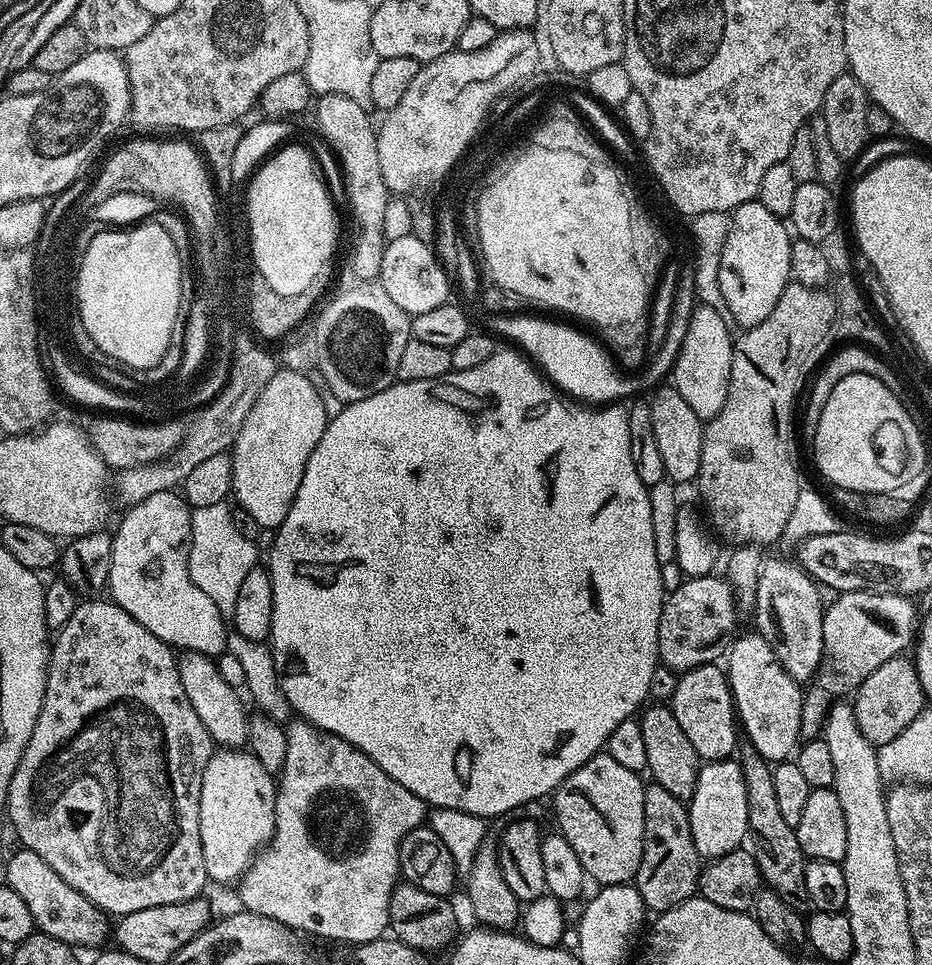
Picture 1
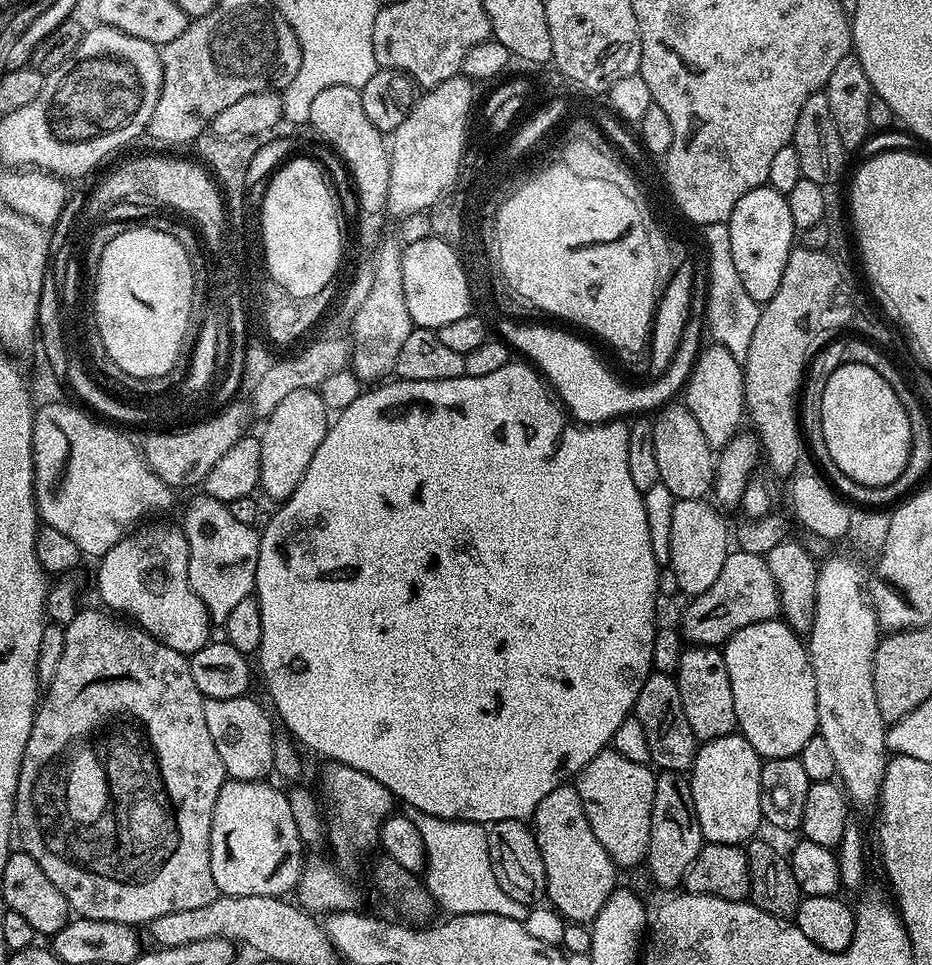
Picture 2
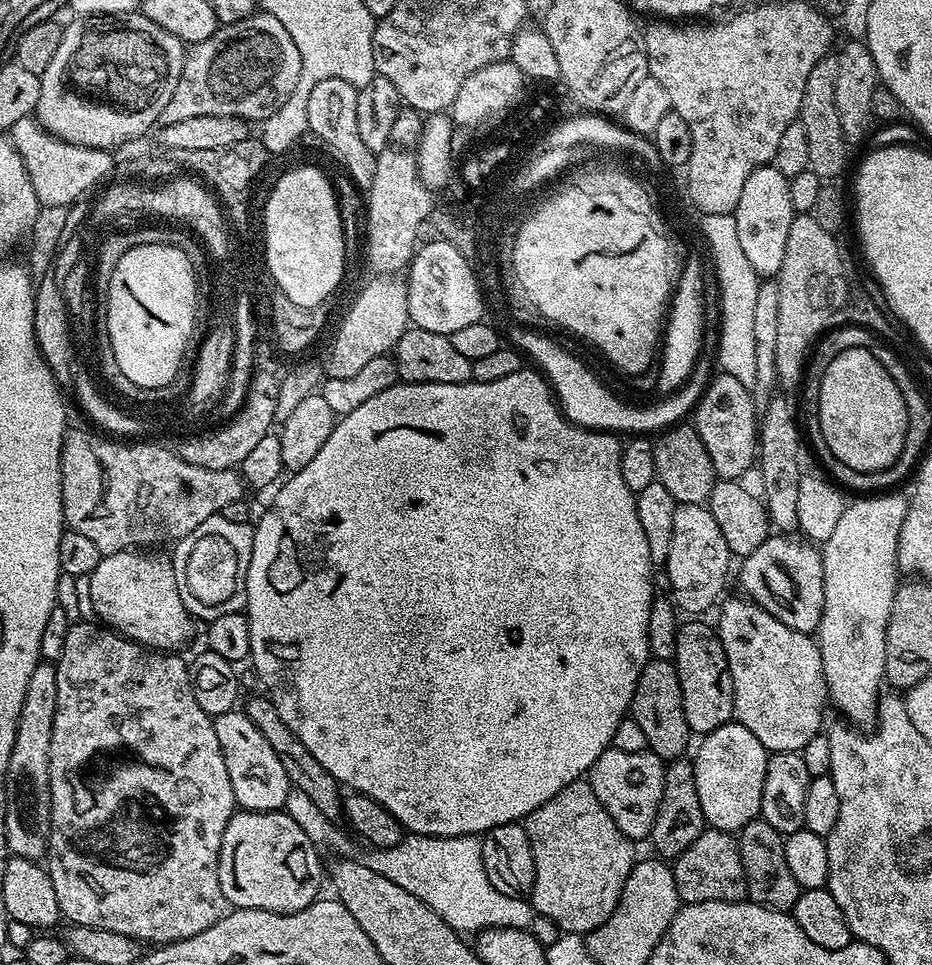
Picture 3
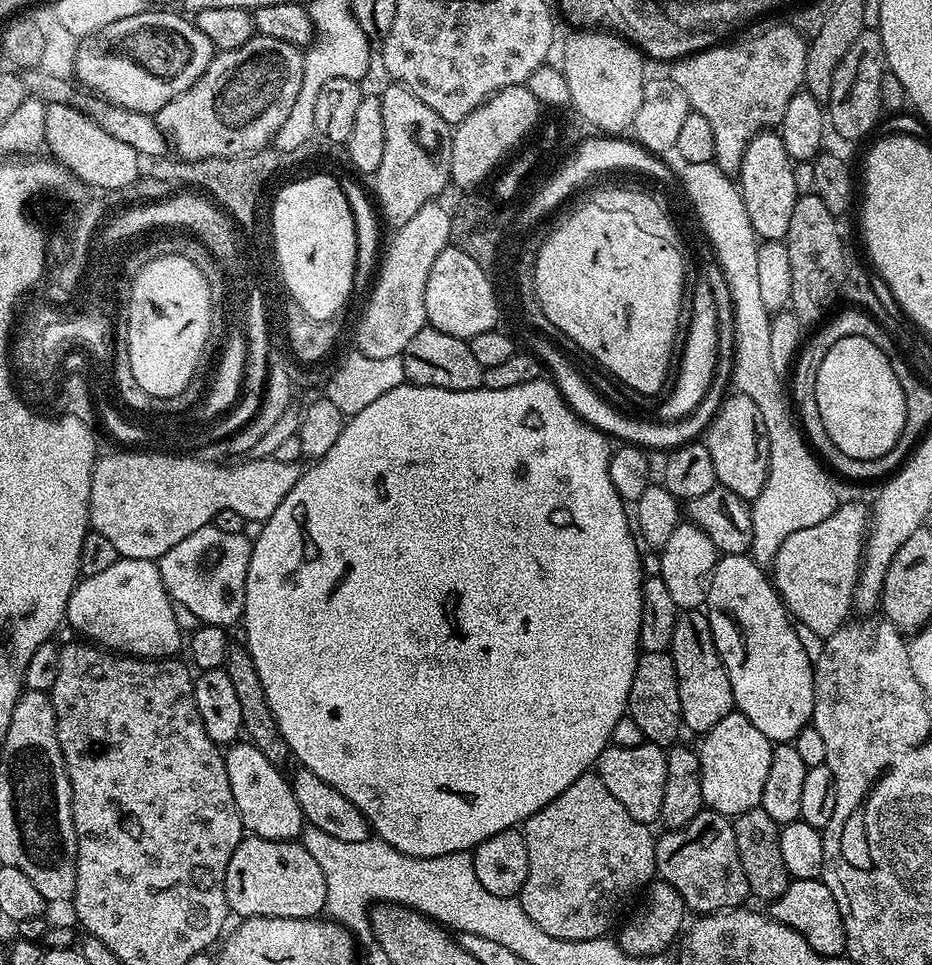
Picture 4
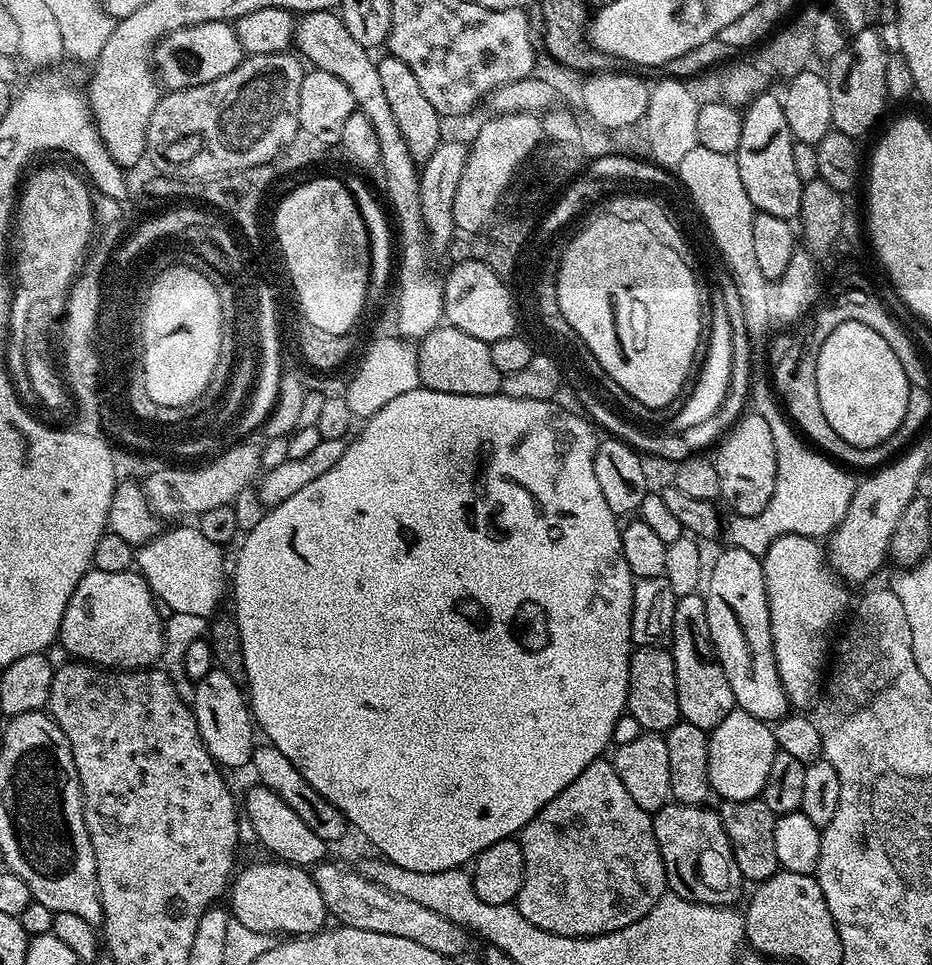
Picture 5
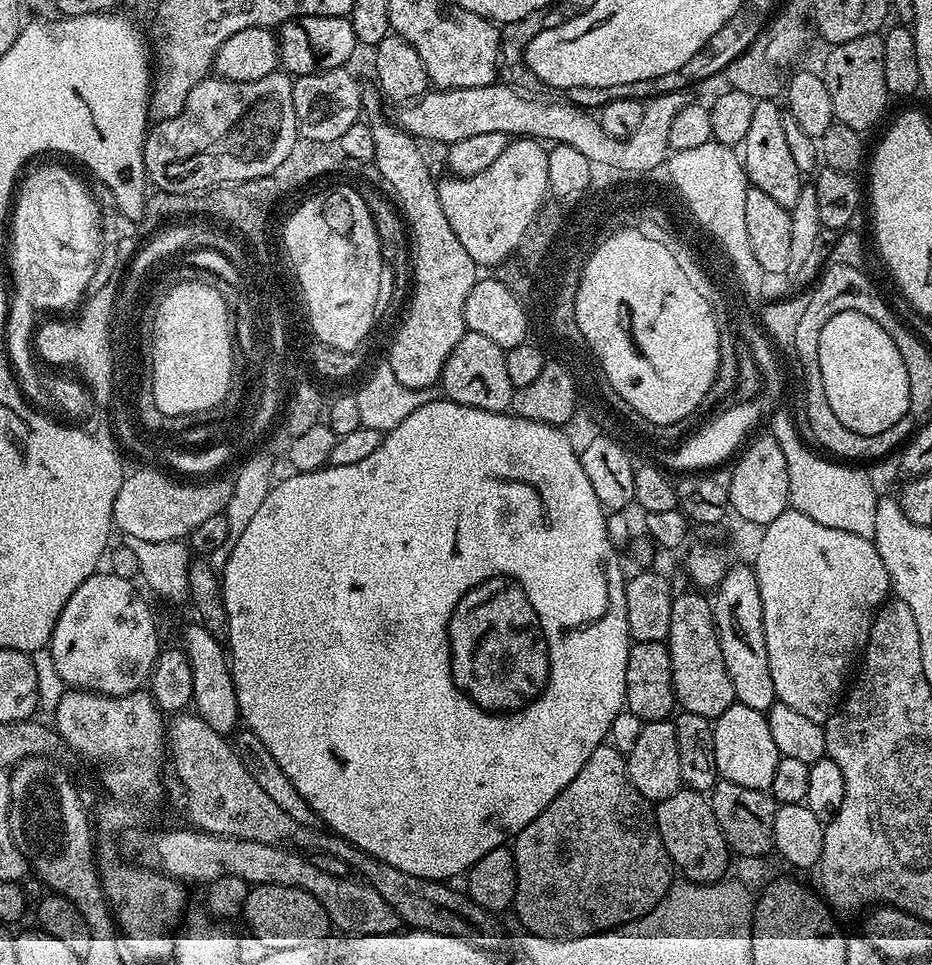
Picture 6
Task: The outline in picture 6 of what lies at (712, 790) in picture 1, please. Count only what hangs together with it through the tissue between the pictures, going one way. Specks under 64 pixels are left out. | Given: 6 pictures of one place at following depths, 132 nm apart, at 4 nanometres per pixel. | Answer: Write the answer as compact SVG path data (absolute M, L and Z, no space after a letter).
M734 703L722 715L716 717L714 734L714 762L721 780L738 782L738 786L750 786L750 790L771 789L774 770L780 761L778 746L770 735L770 722L765 713L742 703Z

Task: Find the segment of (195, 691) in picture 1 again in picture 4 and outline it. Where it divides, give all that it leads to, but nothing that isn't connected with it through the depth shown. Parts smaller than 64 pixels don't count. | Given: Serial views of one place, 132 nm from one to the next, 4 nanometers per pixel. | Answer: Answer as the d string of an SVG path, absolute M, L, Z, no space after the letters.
M236 742L231 745L223 753L224 757L224 765L226 766L226 778L230 778L230 790L234 794L234 806L238 806L238 814L242 818L242 822L244 823L245 829L251 835L261 836L262 838L270 838L271 840L294 840L297 839L303 833L306 827L306 821L304 819L304 815L302 814L302 810L298 806L298 798L294 798L294 790L292 789L292 785L290 783L289 777L287 775L283 776L281 769L277 767L277 765L272 764L270 759L266 758L262 751L255 747L251 742Z

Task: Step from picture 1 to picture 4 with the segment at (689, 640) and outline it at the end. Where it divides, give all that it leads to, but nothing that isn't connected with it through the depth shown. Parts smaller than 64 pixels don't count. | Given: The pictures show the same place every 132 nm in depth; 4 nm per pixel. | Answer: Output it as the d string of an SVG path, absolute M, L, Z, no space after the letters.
M841 503L830 518L822 518L818 526L794 530L794 534L787 536L782 546L778 546L770 565L770 579L784 601L789 617L801 629L809 628L819 638L827 638L844 627L849 619L848 611L854 608L869 527L870 508L867 503Z

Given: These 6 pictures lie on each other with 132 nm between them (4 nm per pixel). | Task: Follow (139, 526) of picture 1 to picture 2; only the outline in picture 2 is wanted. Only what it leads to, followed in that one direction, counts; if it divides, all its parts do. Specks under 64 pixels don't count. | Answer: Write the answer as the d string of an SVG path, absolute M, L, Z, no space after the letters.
M152 524L149 528L144 527L137 527L131 534L118 541L107 554L99 557L100 569L96 572L96 588L113 613L123 614L158 642L170 646L170 650L178 650L185 654L194 653L209 643L210 621L202 598L198 598L198 594L194 594L190 586L188 539L184 537L183 527L177 525L176 528L172 524Z

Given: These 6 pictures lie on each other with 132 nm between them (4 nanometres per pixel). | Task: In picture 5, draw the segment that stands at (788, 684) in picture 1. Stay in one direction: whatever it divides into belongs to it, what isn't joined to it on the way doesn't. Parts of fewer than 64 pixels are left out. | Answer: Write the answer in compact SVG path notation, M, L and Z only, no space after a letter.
M731 546L725 549L725 552L713 562L712 573L708 572L706 576L708 592L706 591L704 601L706 602L706 622L710 630L710 638L716 648L716 656L720 659L722 670L730 682L730 690L734 690L736 707L742 709L746 714L754 714L754 718L759 720L775 722L789 715L790 705L774 658L764 565L761 557L749 554L747 550Z

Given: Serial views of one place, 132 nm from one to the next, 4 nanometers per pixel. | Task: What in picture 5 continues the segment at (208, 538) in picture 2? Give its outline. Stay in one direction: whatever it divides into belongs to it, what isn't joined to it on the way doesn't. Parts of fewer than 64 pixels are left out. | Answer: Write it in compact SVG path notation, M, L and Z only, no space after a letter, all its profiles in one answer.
M199 527L172 528L161 531L148 544L139 545L134 552L134 564L144 581L150 586L153 596L169 613L198 614L211 617L220 607L220 599L226 596L226 568L224 572L224 552L221 545L208 541Z

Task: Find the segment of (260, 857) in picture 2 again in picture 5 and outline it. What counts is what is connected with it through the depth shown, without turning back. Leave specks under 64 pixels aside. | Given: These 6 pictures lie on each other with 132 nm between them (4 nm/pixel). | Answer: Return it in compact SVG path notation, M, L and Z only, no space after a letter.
M272 858L265 864L242 868L230 884L230 912L247 929L287 934L293 938L310 936L325 927L324 920L329 919L328 908L322 902L322 894L309 869Z

